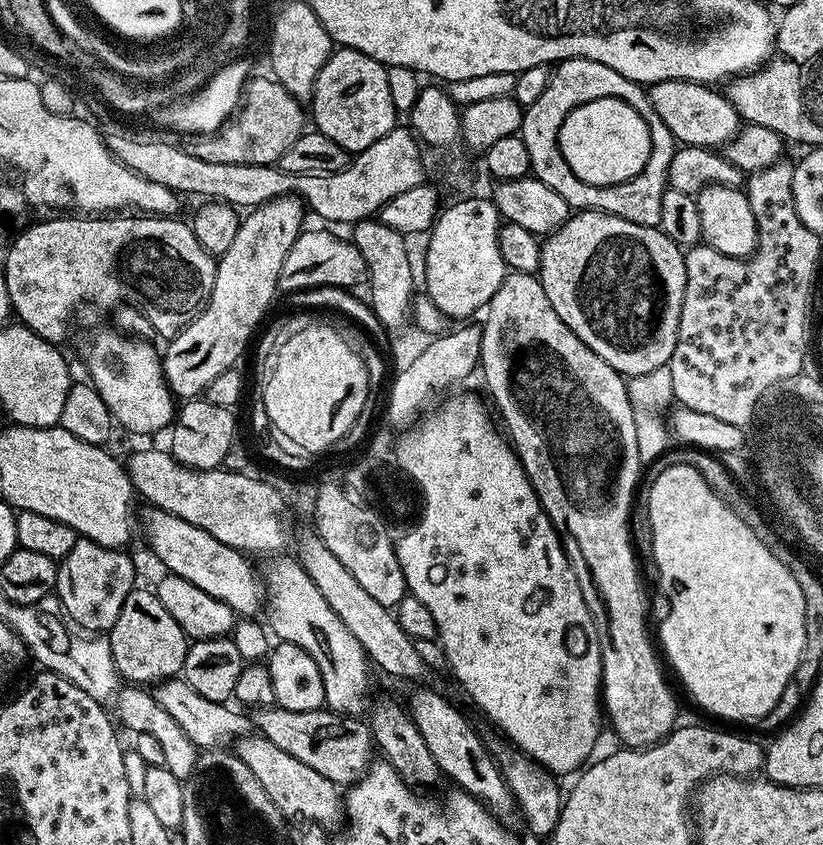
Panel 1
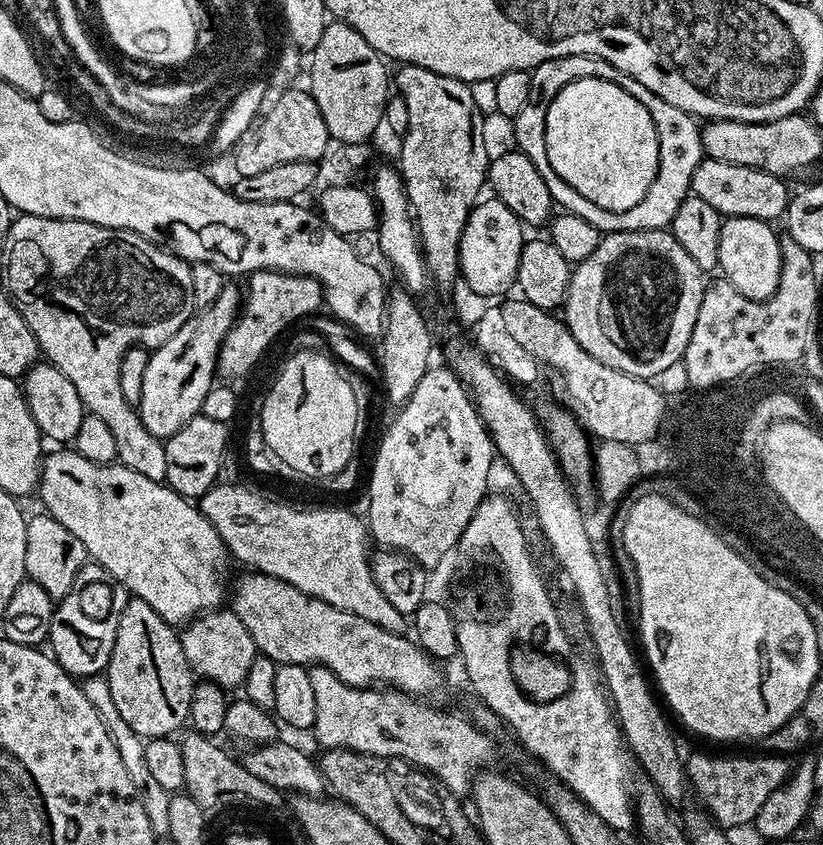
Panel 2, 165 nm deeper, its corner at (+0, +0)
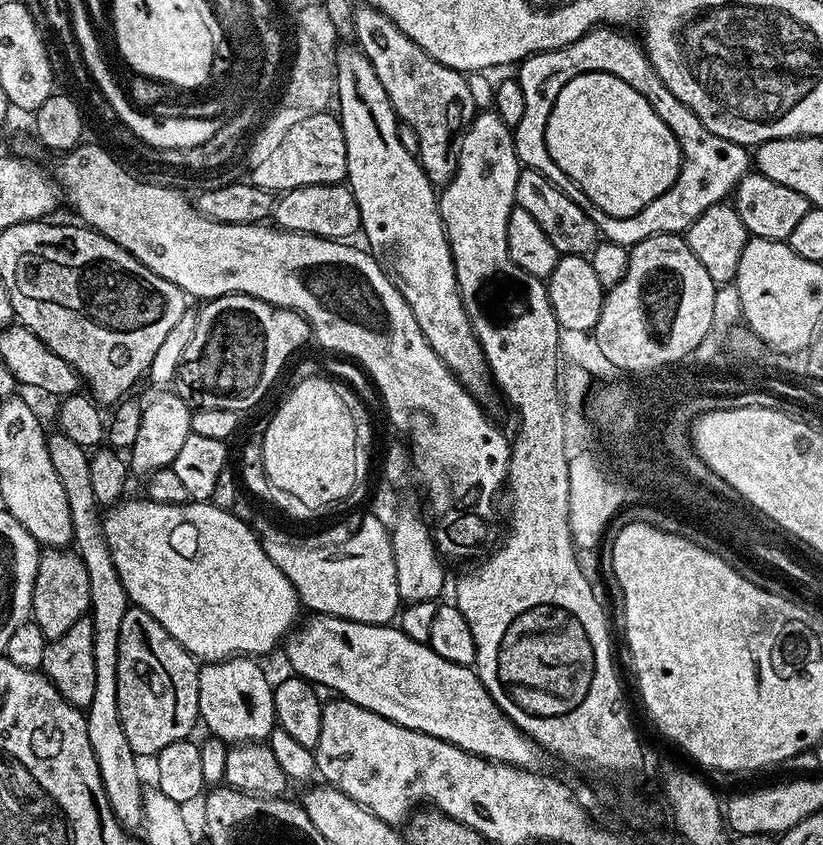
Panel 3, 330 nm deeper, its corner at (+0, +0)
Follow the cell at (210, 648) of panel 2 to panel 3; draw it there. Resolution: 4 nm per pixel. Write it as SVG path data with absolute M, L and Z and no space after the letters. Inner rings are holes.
M229 656L227 660L213 660L205 663L200 669L200 677L198 678L198 706L200 707L200 720L209 728L211 735L215 739L231 746L234 744L247 744L249 742L264 742L272 734L272 729L277 727L276 711L274 710L274 698L272 697L272 690L274 687L273 681L268 681L268 676L259 668L255 659L246 656Z

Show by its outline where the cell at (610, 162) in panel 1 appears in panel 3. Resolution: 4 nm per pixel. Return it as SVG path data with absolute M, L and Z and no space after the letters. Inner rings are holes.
M581 72L559 91L558 98L554 102L554 108L550 112L544 137L546 138L547 152L550 154L550 158L554 159L555 165L583 190L588 200L594 202L600 210L604 210L606 214L610 214L614 218L632 217L638 210L644 209L654 198L668 192L670 186L680 176L680 164L683 156L676 135L666 126L653 107L646 102L646 98L642 97L642 94L638 94L629 83L623 82L616 75L611 75L608 72Z

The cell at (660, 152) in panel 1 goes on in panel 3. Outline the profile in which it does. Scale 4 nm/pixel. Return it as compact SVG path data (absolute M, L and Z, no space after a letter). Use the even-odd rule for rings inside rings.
M608 26L594 28L573 44L549 52L539 52L520 61L518 79L526 106L522 109L522 119L512 128L512 141L521 165L542 174L550 183L558 186L562 194L578 202L582 210L586 210L590 222L594 222L597 233L607 243L631 246L663 232L687 233L688 227L694 222L694 218L698 218L698 214L710 210L710 206L725 203L726 198L735 193L740 180L750 171L750 152L745 145L718 138L718 134L710 134L710 130L702 126L700 119L685 104L678 102L678 98L674 98L670 90L666 90L662 78L658 78L639 39L632 37L631 40L630 37L619 36L616 32L619 31ZM581 72L608 72L629 83L638 94L646 98L646 102L653 107L680 142L683 156L680 176L668 192L654 198L632 217L614 218L600 210L594 202L588 200L583 190L555 165L554 159L550 158L547 152L544 135L555 99L558 98L559 91Z

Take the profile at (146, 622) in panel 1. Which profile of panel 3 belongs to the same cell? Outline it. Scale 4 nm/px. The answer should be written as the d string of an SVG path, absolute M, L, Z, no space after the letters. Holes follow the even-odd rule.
M135 606L129 607L126 618L122 618L122 634L118 638L118 714L122 722L122 730L126 734L126 742L130 742L130 746L135 750L137 757L155 757L157 752L160 752L166 746L170 746L170 742L187 740L193 735L192 727L198 724L200 720L200 707L198 706L198 678L200 677L200 669L201 665L196 657L190 655L149 612Z

